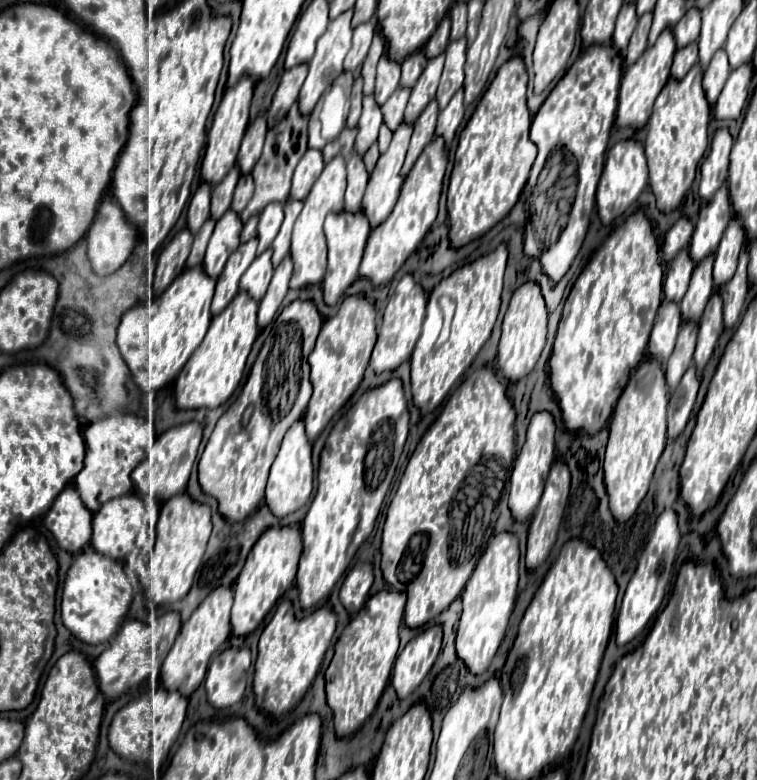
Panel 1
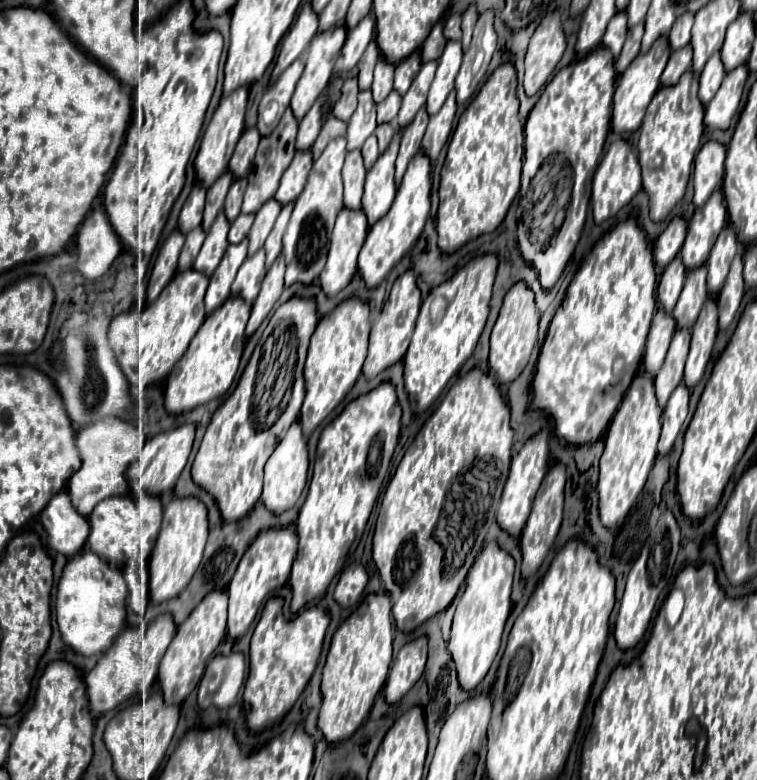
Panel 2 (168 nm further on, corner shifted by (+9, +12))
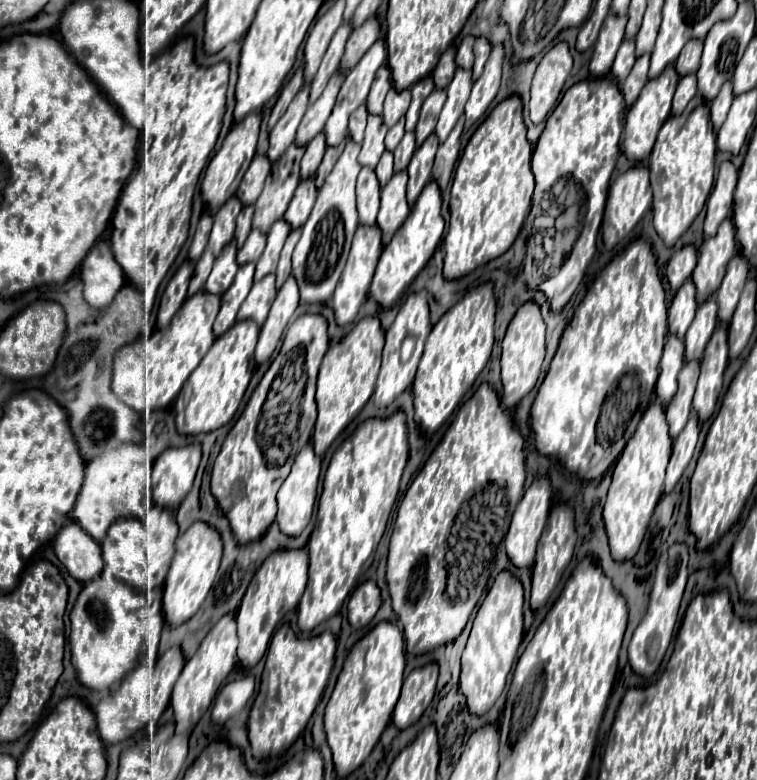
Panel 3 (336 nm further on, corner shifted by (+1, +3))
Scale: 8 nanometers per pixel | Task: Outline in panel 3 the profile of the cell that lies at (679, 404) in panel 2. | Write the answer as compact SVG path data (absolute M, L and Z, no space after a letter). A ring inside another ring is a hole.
M692 411L692 415L688 417L686 427L674 439L674 449L672 449L670 465L668 465L668 471L666 471L666 487L664 487L666 493L670 493L674 489L674 485L680 479L680 475L684 473L686 465L690 463L692 453L694 453L694 447L696 447L696 441L698 441L698 433L700 433L698 415L696 415L696 411Z

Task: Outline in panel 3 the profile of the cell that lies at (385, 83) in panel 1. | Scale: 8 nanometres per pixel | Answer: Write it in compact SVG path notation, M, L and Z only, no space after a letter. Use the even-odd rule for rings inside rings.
M392 87L384 101L384 123L392 127L392 123L396 123L396 119L400 119L406 113L408 105L410 105L410 91L408 89L396 91Z

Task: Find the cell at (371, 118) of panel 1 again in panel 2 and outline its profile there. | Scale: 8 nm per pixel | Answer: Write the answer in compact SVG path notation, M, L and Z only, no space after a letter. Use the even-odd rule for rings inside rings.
M364 90L358 94L358 108L348 122L348 150L360 150L376 126L376 102L372 100L372 92Z

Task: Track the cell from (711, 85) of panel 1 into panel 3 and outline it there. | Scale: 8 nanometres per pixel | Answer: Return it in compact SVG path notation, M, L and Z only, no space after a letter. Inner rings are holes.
M726 81L720 89L720 93L714 97L712 105L710 105L710 113L712 113L712 123L714 123L714 129L718 131L718 127L724 123L726 119L726 113L730 109L730 103L734 99L734 93L732 93L732 83Z

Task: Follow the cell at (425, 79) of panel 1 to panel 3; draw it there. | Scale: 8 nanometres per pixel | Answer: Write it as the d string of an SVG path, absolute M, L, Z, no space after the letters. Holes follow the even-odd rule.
M434 89L422 109L420 109L420 117L418 117L418 123L416 123L416 145L420 147L420 143L424 143L424 139L434 131L436 127L436 119L442 111L442 105L446 101L446 91L444 89Z

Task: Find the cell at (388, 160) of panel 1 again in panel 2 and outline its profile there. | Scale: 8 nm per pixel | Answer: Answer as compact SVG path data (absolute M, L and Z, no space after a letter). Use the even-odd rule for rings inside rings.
M400 132L394 136L388 150L376 160L376 164L366 174L362 210L368 216L370 226L376 224L390 210L394 202L394 196L396 196L394 160L398 154L398 144L400 144Z

